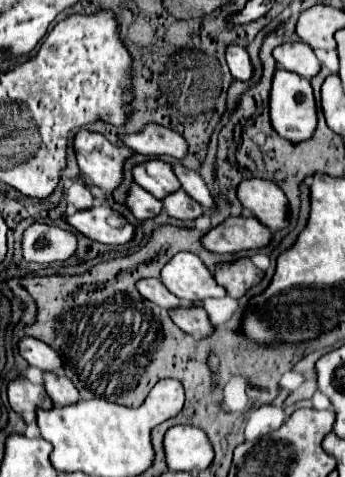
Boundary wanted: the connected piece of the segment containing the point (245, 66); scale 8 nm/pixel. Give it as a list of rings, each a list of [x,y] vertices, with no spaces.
[[[231,45],[227,51],[227,65],[231,69],[231,75],[237,81],[249,81],[253,77],[253,63],[249,59],[247,49],[239,45]]]

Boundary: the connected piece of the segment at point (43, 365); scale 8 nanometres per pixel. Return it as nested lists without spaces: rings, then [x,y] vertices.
[[[33,337],[21,339],[19,351],[27,359],[29,365],[39,367],[41,371],[57,371],[63,367],[61,355],[55,349],[51,349],[49,345],[45,345],[43,341],[37,341]]]

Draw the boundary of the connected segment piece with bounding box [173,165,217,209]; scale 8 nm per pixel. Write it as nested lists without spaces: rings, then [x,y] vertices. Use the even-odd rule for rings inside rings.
[[[175,165],[173,171],[175,171],[175,175],[179,177],[181,187],[183,187],[197,203],[201,203],[205,209],[215,209],[215,207],[217,207],[217,203],[215,203],[213,195],[209,193],[205,181],[201,179],[201,175],[197,175],[195,171],[191,171],[191,169],[183,167],[183,165]]]

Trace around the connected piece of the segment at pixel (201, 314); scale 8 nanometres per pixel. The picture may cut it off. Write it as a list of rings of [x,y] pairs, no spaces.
[[[193,305],[193,307],[185,307],[181,311],[171,311],[173,315],[173,321],[189,335],[193,333],[199,333],[201,337],[209,337],[213,335],[215,327],[213,323],[207,319],[207,313],[203,307],[199,305]]]

